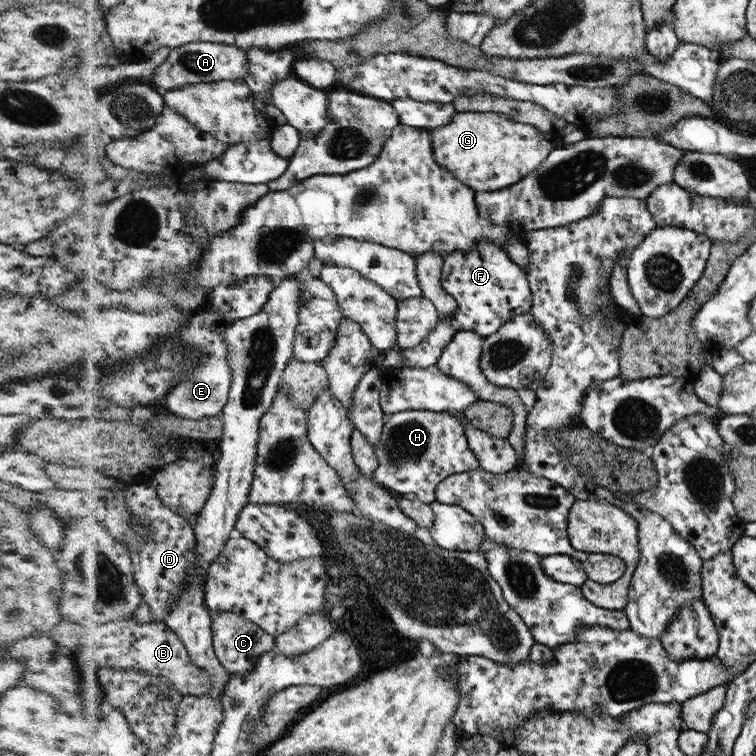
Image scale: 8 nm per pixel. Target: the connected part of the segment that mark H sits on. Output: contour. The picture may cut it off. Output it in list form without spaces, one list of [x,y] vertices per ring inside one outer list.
[[[409,410],[387,417],[375,454],[378,467],[372,478],[399,497],[416,494],[417,499],[432,506],[437,487],[448,476],[478,470],[481,461],[469,447],[462,418],[455,413]]]

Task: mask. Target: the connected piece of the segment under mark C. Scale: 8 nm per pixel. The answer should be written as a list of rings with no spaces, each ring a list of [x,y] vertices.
[[[213,612],[213,617],[215,647],[222,664],[230,674],[252,671],[262,655],[277,650],[276,636],[266,632],[262,625],[253,621],[244,621],[240,614],[234,612]]]

